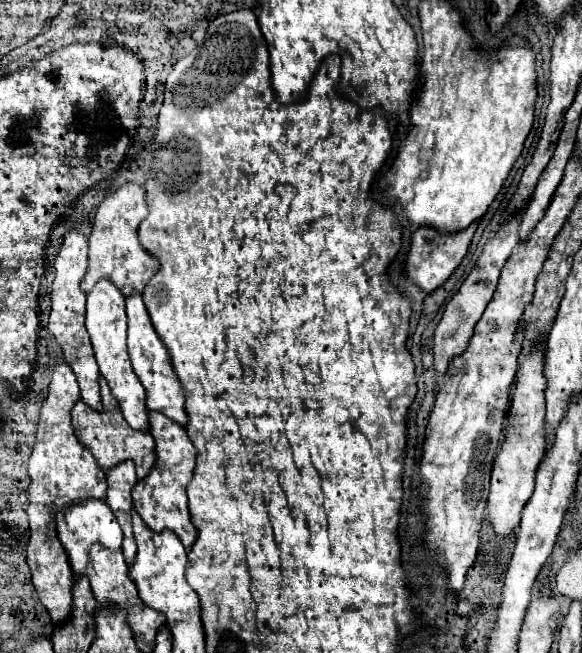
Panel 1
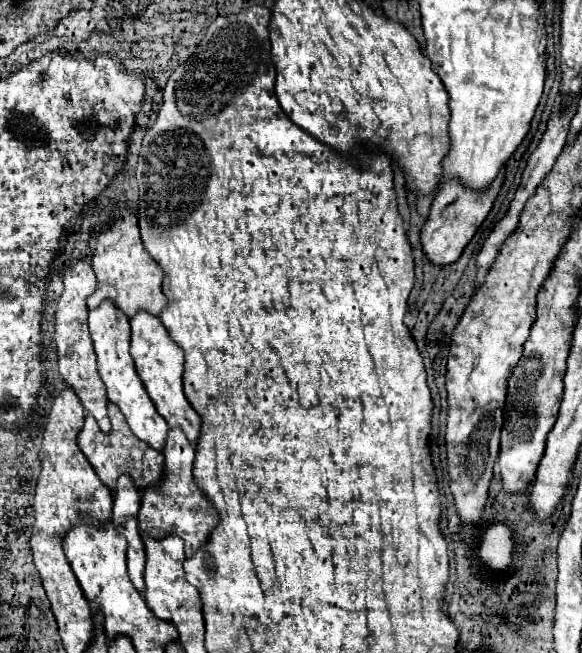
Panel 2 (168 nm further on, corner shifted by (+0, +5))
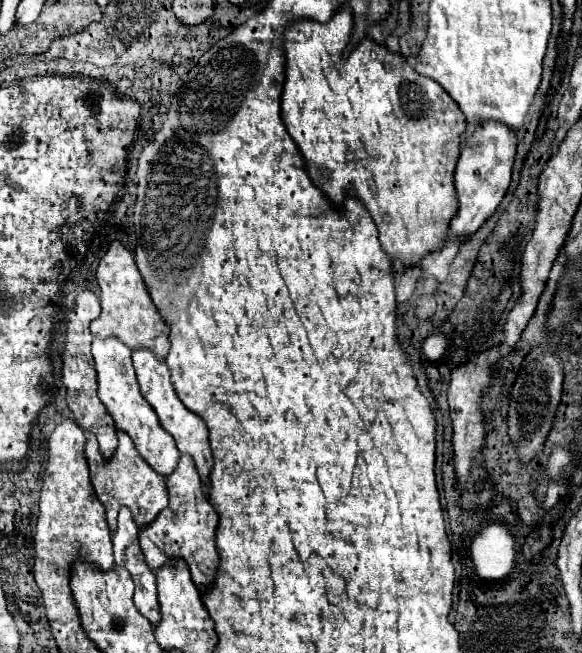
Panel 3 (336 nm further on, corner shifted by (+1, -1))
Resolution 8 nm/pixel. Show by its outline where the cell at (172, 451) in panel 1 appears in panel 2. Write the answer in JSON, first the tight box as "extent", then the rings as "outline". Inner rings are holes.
{"extent":[138,428,218,558],"outline":[[[170,428],[168,440],[164,446],[164,474],[158,486],[150,486],[142,494],[142,506],[138,514],[140,530],[150,538],[164,538],[170,534],[180,536],[186,542],[186,558],[192,558],[192,554],[204,546],[204,542],[210,538],[210,532],[218,524],[218,512],[212,506],[212,502],[202,494],[202,490],[196,486],[194,476],[194,448],[180,432],[178,428]]]}

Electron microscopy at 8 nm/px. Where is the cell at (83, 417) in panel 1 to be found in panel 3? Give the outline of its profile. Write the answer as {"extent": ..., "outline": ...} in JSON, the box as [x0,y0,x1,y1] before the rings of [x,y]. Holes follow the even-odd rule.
{"extent":[85,430,167,530],"outline":[[[117,430],[117,436],[119,436],[119,446],[117,446],[115,454],[109,460],[103,458],[103,454],[99,452],[95,434],[87,434],[87,444],[85,444],[85,458],[87,458],[87,464],[89,464],[91,484],[93,484],[93,490],[95,490],[97,498],[107,508],[107,522],[109,522],[109,528],[111,530],[115,530],[117,512],[119,512],[121,506],[127,506],[133,512],[133,520],[139,526],[149,524],[151,520],[155,520],[155,516],[167,506],[165,478],[159,476],[141,458],[141,454],[137,452],[133,440],[127,434],[123,434],[123,430]]]}

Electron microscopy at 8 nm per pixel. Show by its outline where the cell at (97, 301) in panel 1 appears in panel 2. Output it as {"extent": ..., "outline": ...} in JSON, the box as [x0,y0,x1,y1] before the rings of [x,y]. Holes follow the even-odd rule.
{"extent":[88,300,170,452],"outline":[[[106,300],[96,310],[90,310],[88,326],[90,326],[90,336],[92,336],[92,342],[94,342],[94,350],[96,350],[98,374],[102,378],[102,382],[106,384],[108,400],[120,408],[120,412],[124,414],[128,426],[130,426],[130,430],[142,442],[146,442],[154,450],[162,452],[170,428],[168,428],[166,420],[156,412],[146,388],[142,386],[142,380],[136,374],[134,360],[132,360],[132,356],[128,352],[128,348],[130,348],[130,324],[128,324],[128,318],[114,306],[112,300]]]}

